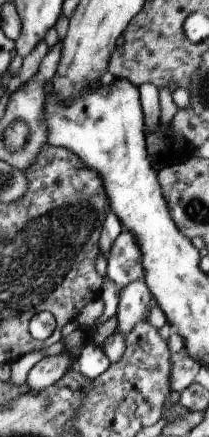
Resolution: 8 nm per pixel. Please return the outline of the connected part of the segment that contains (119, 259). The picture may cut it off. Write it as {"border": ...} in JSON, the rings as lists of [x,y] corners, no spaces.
{"border":[[[131,231],[121,232],[113,243],[106,262],[109,279],[120,288],[145,279],[139,239],[135,239],[135,235],[131,235]]]}

